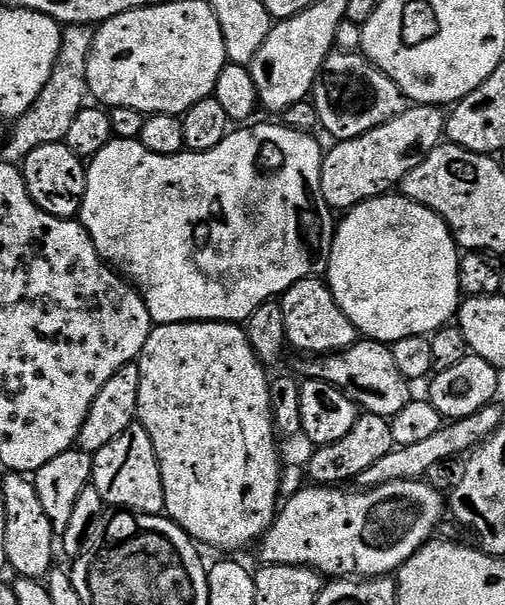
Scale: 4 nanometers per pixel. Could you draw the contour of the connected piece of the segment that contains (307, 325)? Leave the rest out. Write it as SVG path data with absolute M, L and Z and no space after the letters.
M321 278L305 279L292 285L281 296L280 302L286 326L286 342L293 350L295 347L298 353L305 353L310 357L325 357L341 353L359 342L357 329L352 321L348 321L329 286Z

